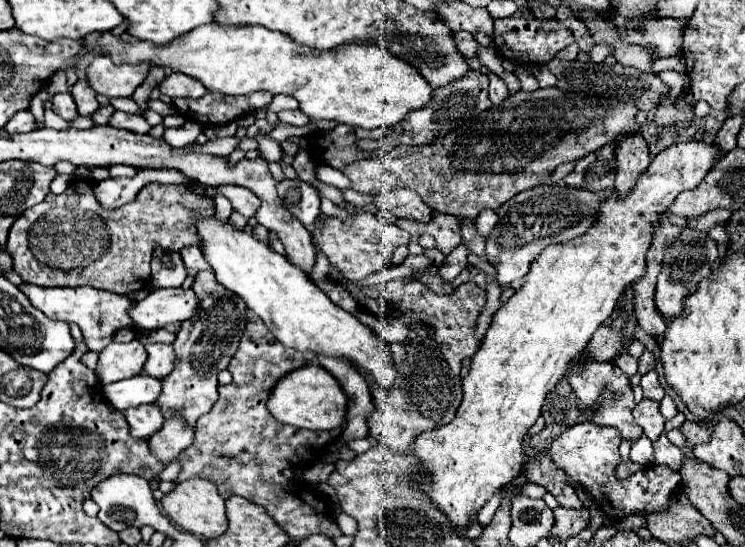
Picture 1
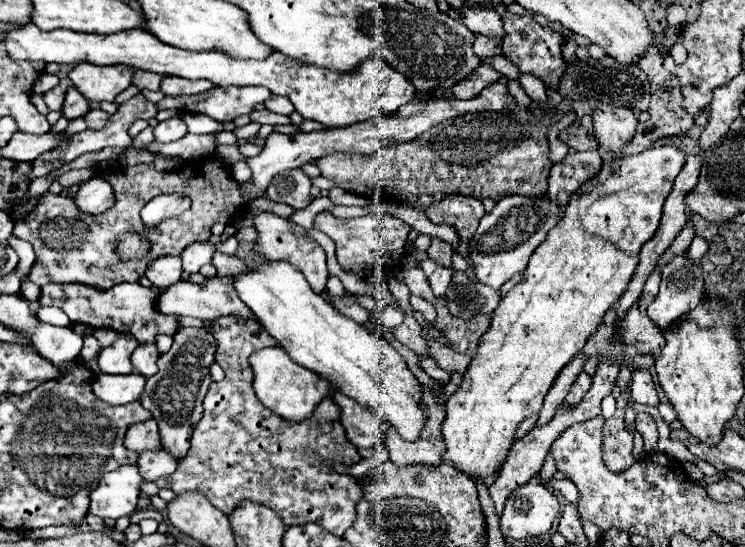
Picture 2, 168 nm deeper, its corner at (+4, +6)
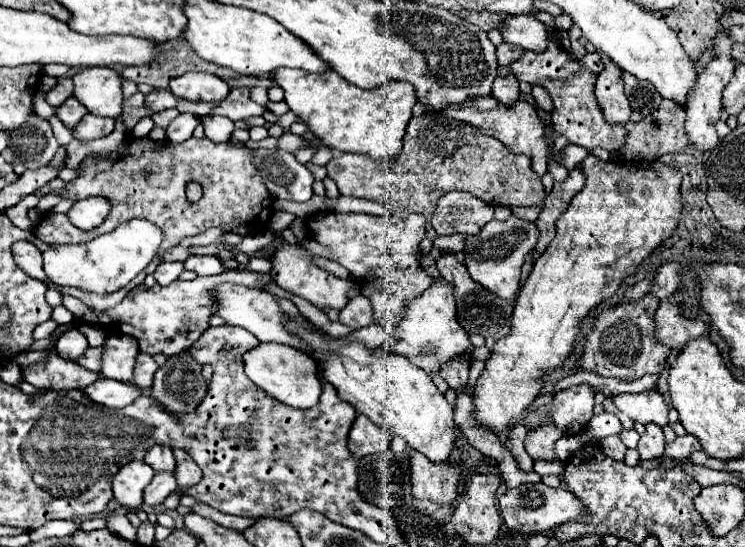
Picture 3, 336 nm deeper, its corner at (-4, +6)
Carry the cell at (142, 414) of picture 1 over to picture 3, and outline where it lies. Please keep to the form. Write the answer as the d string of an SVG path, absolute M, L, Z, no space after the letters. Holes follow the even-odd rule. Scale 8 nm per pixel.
M154 443L152 447L148 447L144 461L156 471L174 471L174 465L176 465L168 443Z

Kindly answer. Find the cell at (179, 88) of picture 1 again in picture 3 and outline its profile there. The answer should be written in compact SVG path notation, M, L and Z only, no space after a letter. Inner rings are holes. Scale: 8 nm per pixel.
M184 73L170 81L170 91L188 101L222 101L230 87L212 73Z

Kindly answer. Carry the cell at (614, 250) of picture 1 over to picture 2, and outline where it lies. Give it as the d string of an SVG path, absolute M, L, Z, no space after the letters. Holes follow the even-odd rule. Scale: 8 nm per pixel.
M670 145L650 147L638 155L626 155L620 159L606 157L600 173L572 193L564 217L532 253L524 279L514 285L494 309L492 325L488 333L482 335L478 353L464 373L462 385L450 397L450 405L446 401L446 419L442 425L446 441L444 459L452 461L456 469L484 479L504 463L514 443L516 427L528 415L540 411L542 399L562 367L582 351L588 335L598 329L606 309L610 309L626 291L638 265L640 247L654 237L664 201L672 191L674 179L684 167L684 161L684 153Z

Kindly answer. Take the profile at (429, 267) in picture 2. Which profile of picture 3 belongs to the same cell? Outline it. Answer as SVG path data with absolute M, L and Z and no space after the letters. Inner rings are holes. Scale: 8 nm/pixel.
M444 277L434 279L434 283L426 289L422 297L418 297L416 301L408 301L406 317L392 329L382 351L406 355L414 365L420 365L426 373L436 373L440 365L450 357L472 351L466 331L456 321L454 289Z

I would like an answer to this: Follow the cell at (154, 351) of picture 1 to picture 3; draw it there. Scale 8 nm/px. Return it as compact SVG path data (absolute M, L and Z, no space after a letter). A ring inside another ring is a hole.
M140 353L140 357L136 359L134 383L140 385L142 389L144 389L144 387L150 387L156 369L158 369L158 363L154 361L154 357L152 357L152 355L146 355L146 353Z

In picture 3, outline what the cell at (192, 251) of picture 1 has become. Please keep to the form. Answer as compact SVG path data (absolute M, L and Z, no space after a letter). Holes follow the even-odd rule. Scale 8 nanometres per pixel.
M190 255L184 261L184 267L188 271L198 273L198 275L216 275L216 273L222 273L224 271L220 259L218 257L212 257L212 255Z

